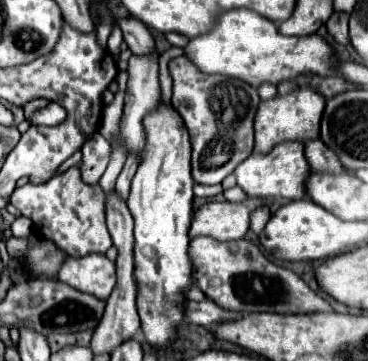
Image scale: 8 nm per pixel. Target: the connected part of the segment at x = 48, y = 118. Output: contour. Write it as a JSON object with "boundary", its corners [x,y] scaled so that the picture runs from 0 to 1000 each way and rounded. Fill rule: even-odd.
{"boundary":[[[136,283],[130,294],[98,305],[82,321],[82,338],[87,343],[130,343],[130,349],[147,349],[147,343],[163,343],[174,327],[179,327],[179,305],[163,288]]]}

